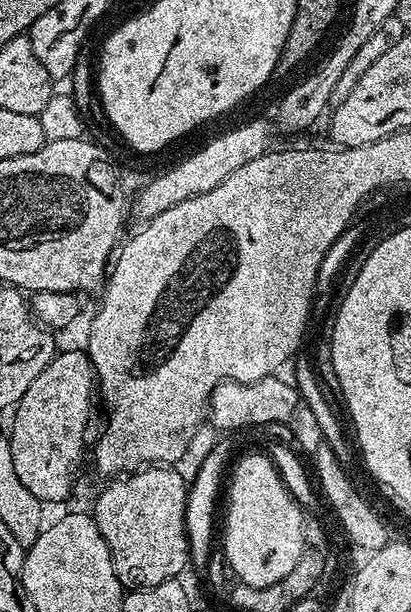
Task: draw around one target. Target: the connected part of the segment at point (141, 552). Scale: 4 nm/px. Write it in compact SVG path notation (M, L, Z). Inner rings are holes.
M146 465L132 473L126 474L124 477L113 477L108 480L109 483L97 495L97 500L93 503L91 514L95 525L99 525L99 533L103 533L103 541L107 541L107 545L111 549L111 561L115 565L115 577L119 577L122 588L136 589L139 587L154 587L168 579L178 578L182 573L181 570L186 566L190 566L188 535L185 532L185 502L187 483L179 475L176 469L169 465Z

